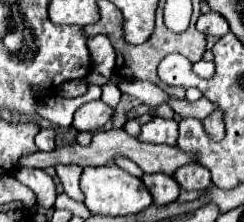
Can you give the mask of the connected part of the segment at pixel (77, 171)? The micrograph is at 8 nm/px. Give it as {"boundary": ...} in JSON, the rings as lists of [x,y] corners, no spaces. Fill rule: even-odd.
{"boundary":[[[55,166],[57,170],[57,178],[61,180],[65,194],[77,202],[83,202],[83,192],[79,188],[79,176],[83,172],[83,168],[79,166]]]}

